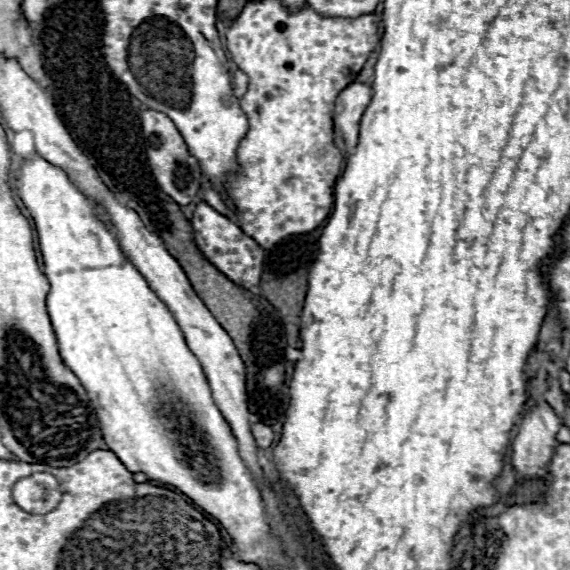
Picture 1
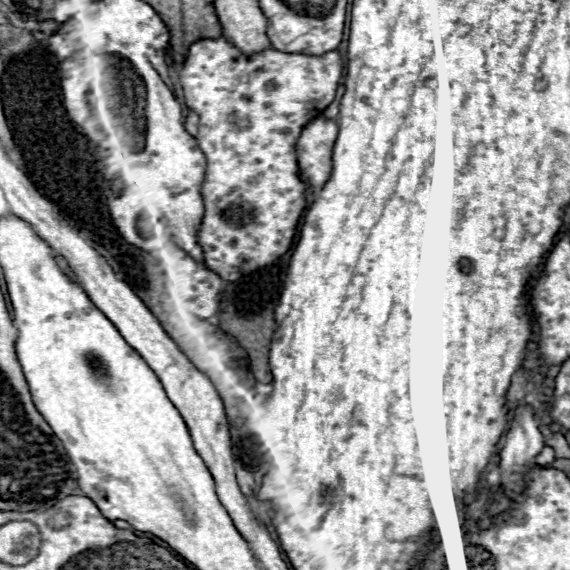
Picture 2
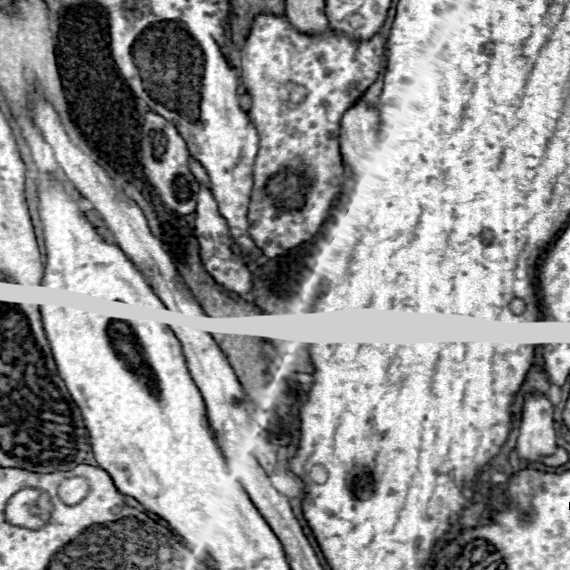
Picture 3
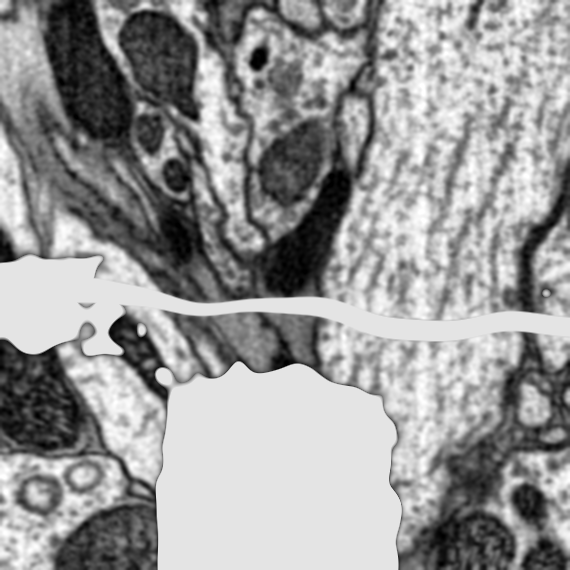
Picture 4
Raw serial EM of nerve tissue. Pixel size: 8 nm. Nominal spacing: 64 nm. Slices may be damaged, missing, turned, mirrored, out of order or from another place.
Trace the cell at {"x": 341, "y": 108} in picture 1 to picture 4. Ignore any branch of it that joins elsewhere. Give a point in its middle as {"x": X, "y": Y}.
{"x": 354, "y": 120}

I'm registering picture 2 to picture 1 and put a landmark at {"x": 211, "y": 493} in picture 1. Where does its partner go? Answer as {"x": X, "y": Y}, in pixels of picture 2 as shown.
{"x": 195, "y": 538}

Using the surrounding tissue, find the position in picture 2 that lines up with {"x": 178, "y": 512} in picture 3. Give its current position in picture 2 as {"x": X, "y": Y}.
{"x": 171, "y": 534}

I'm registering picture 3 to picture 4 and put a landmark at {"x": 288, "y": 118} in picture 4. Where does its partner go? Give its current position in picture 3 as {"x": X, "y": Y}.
{"x": 295, "y": 136}

